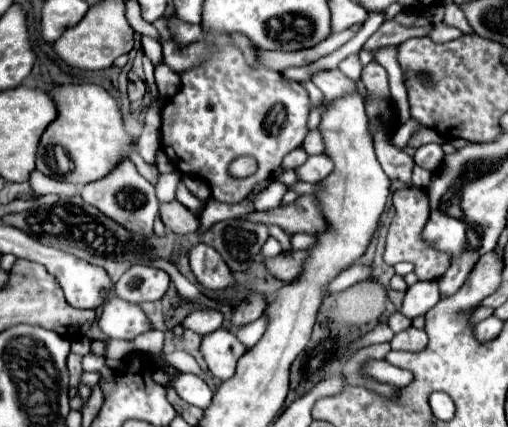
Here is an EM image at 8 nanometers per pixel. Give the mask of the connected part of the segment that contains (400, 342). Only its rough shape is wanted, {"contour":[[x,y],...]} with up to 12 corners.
{"contour":[[414,327],[396,333],[392,349],[422,351],[428,336]]}

